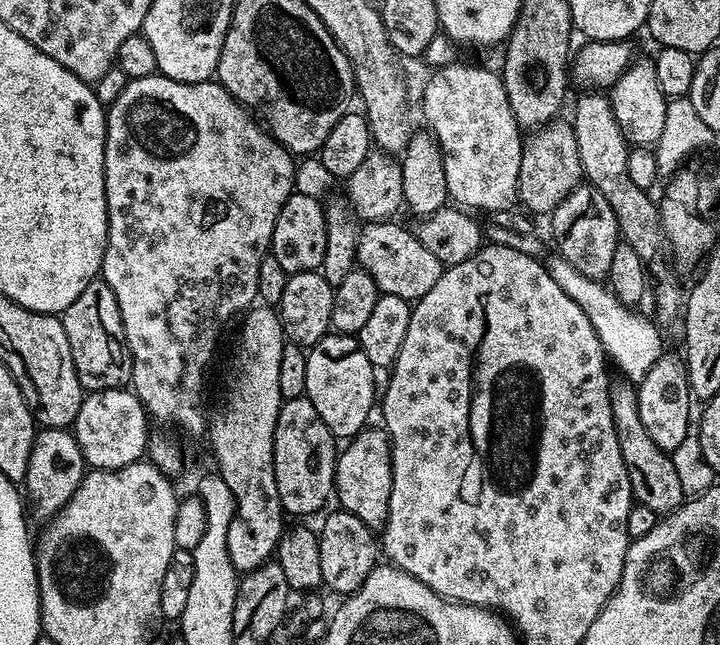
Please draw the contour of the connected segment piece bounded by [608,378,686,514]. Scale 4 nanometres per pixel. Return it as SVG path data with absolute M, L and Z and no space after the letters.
M624 378L618 379L608 389L610 394L610 414L614 418L614 430L618 446L622 450L622 462L632 483L632 495L637 505L644 505L657 514L673 512L684 503L686 497L678 480L669 453L663 452L651 441L639 417L639 394L637 385Z

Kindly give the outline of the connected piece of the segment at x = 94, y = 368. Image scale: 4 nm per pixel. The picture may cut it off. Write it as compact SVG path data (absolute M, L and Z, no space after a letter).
M100 278L93 280L74 298L62 319L80 387L85 390L121 387L130 376L130 357L124 342L124 327L120 324L120 311L108 284Z

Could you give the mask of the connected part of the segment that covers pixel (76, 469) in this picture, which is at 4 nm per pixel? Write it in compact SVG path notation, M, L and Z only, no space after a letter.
M40 428L30 450L28 473L22 481L31 515L33 512L36 516L52 518L63 510L66 502L70 502L74 490L78 490L85 471L84 456L80 453L76 437L71 431L63 428Z

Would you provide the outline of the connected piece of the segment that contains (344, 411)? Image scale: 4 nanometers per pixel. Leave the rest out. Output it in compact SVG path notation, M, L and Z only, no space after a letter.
M329 334L323 336L317 344L311 345L307 349L306 355L306 386L304 395L318 410L322 422L332 431L333 436L343 438L343 436L356 436L364 428L364 423L368 420L368 415L372 412L372 403L378 400L378 381L375 371L366 358L366 354L360 348L360 341L352 334Z

